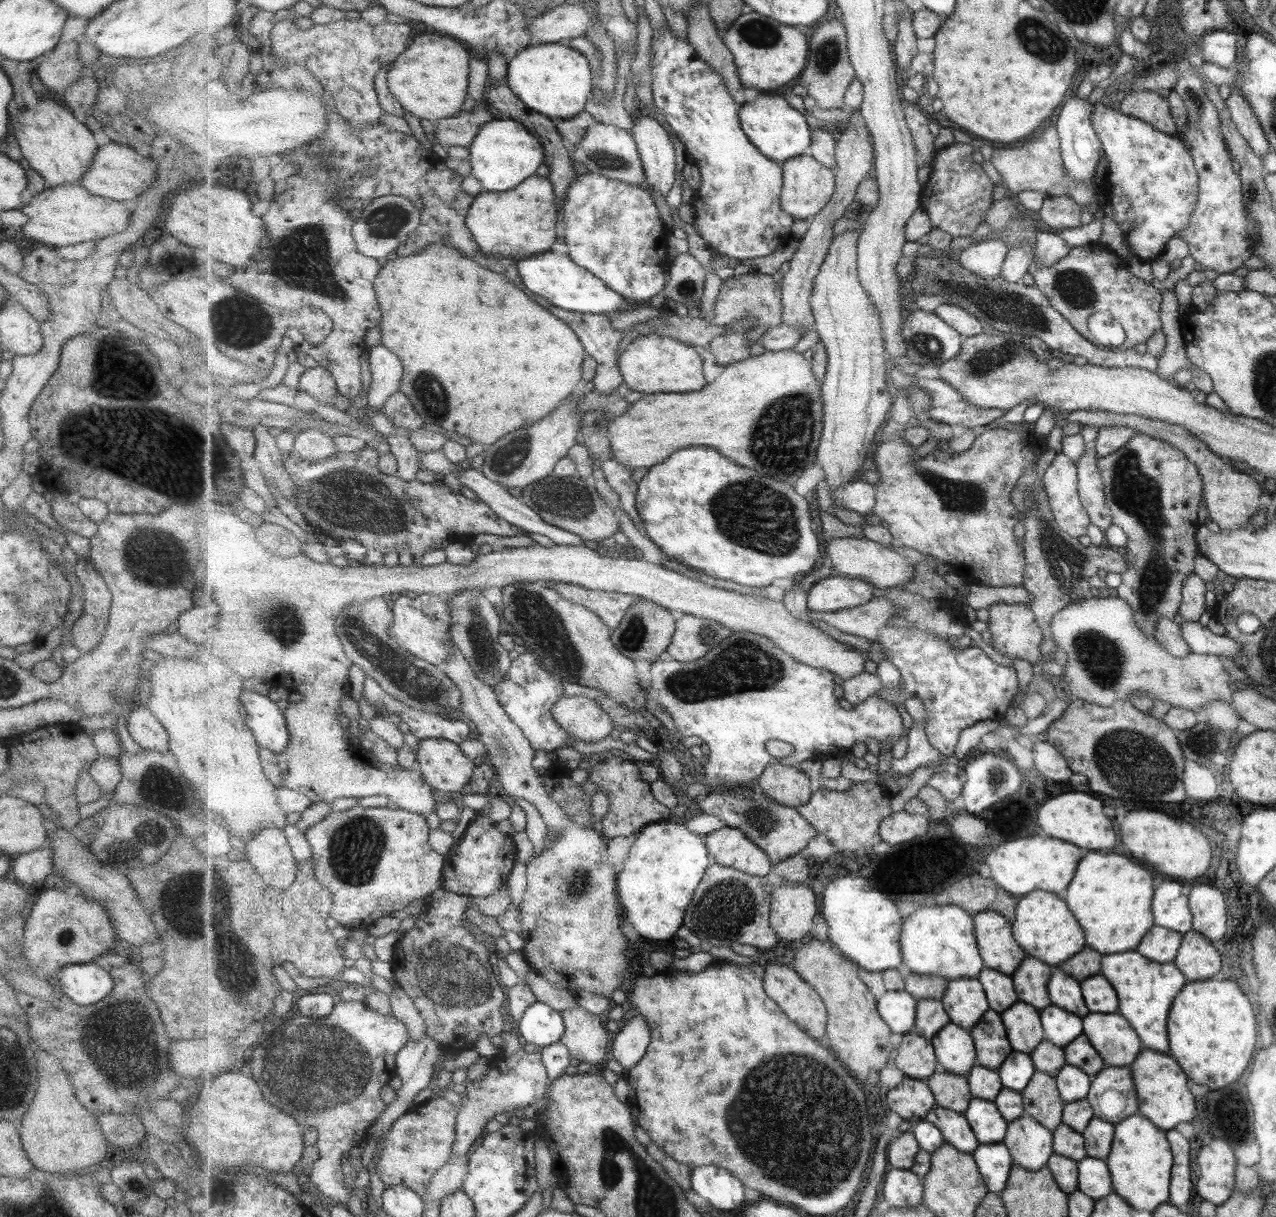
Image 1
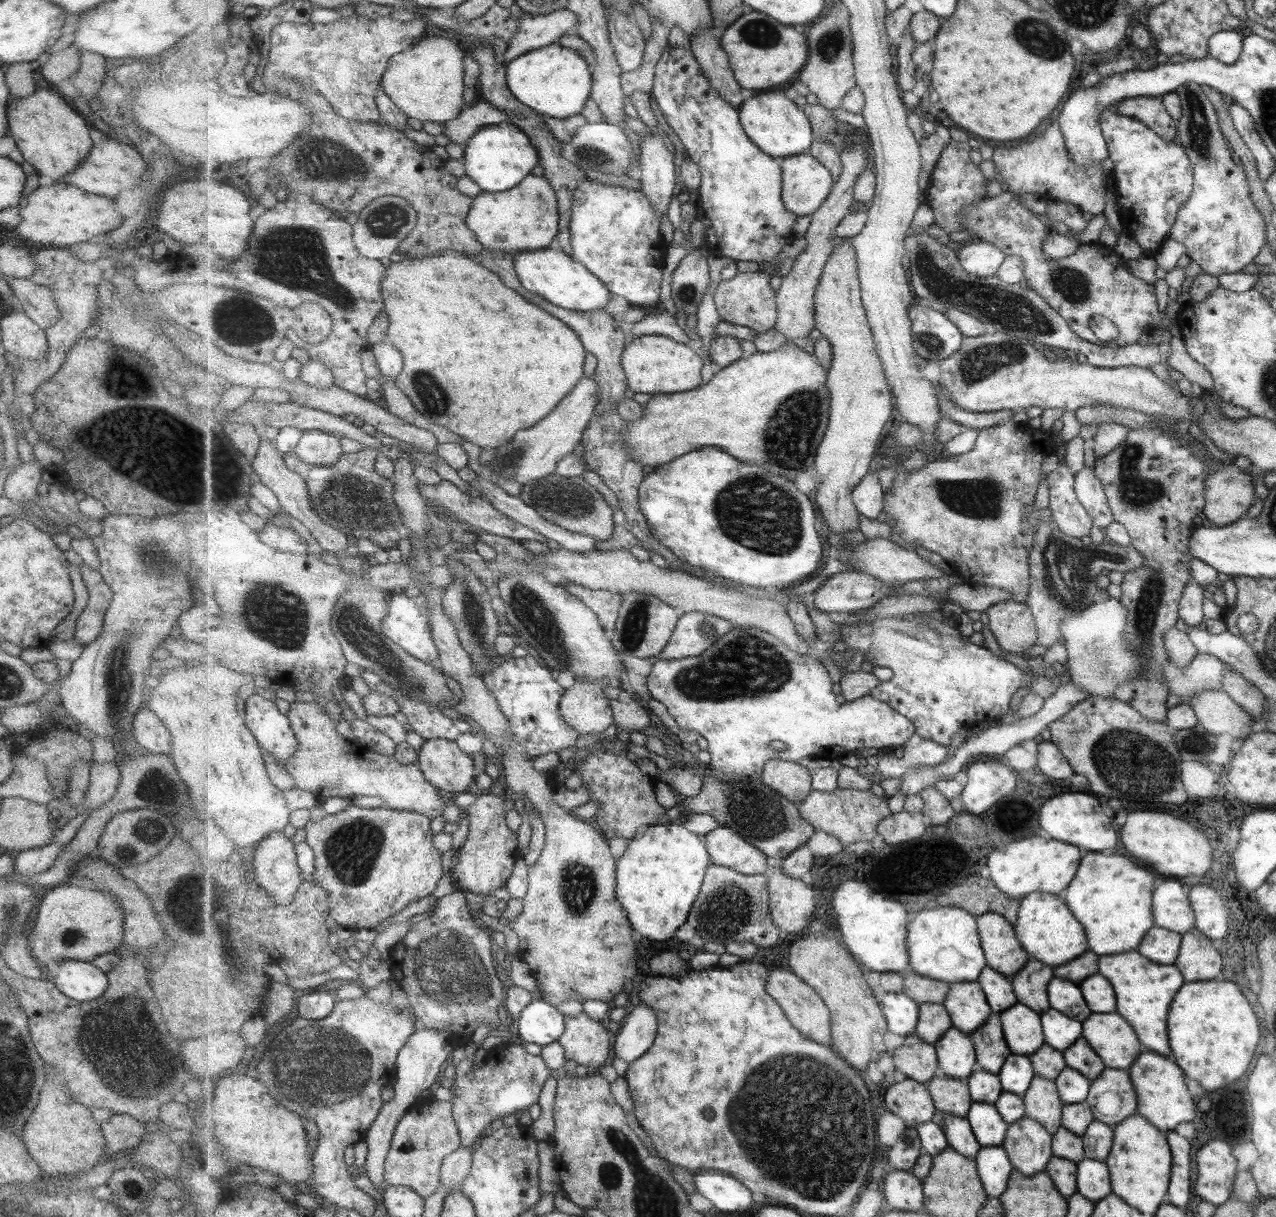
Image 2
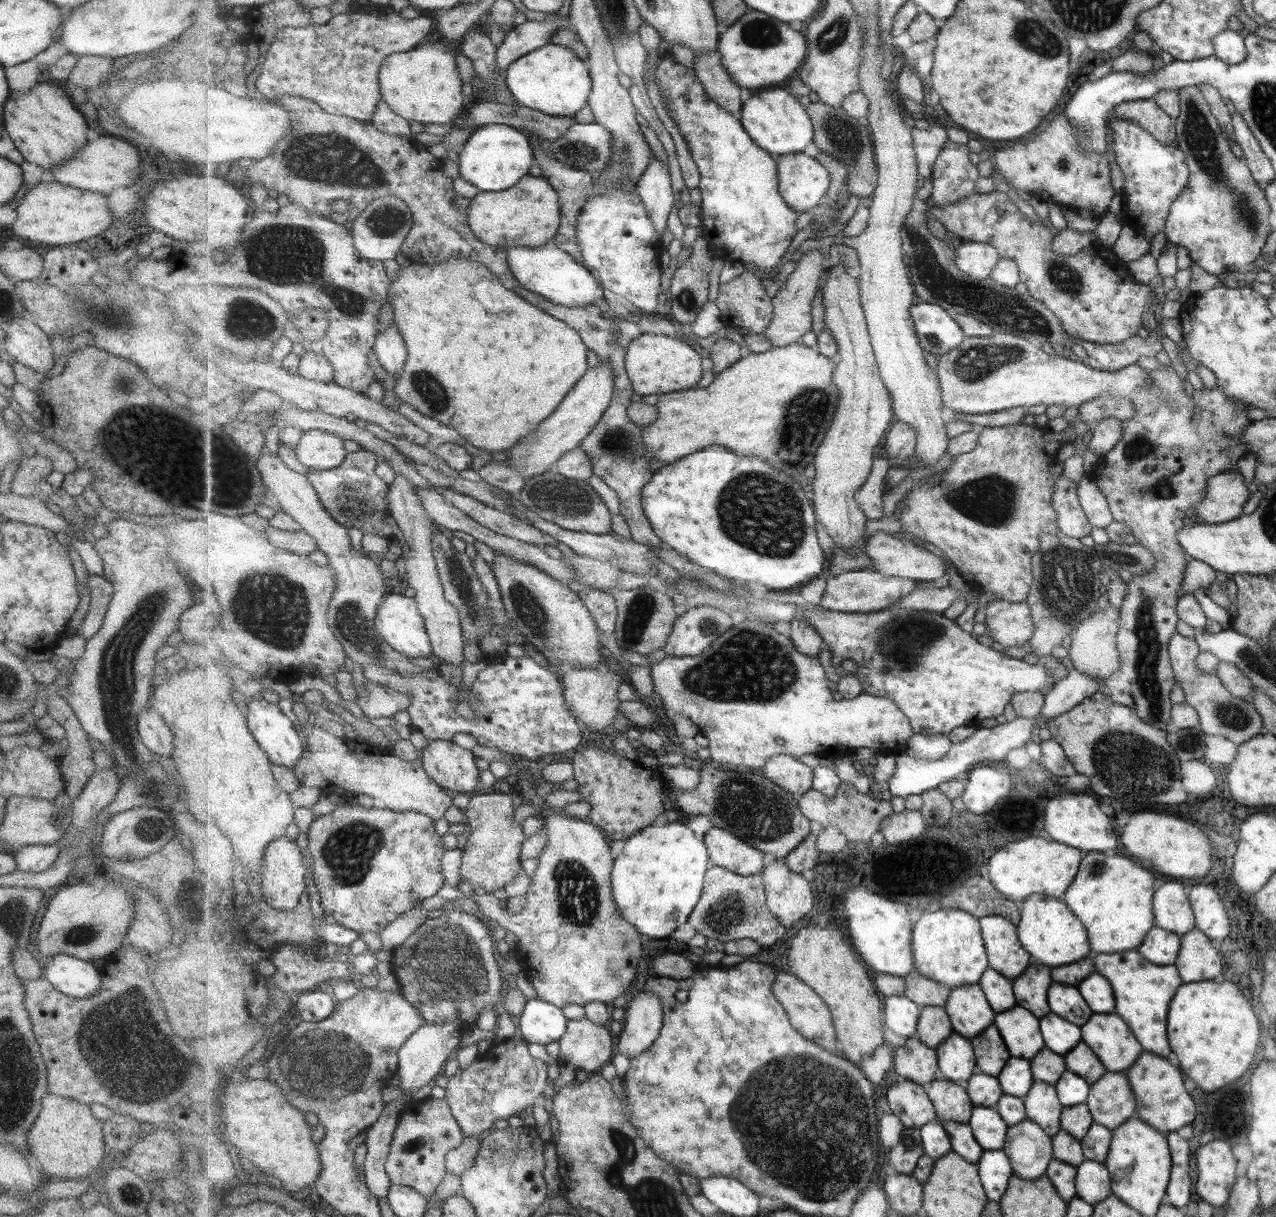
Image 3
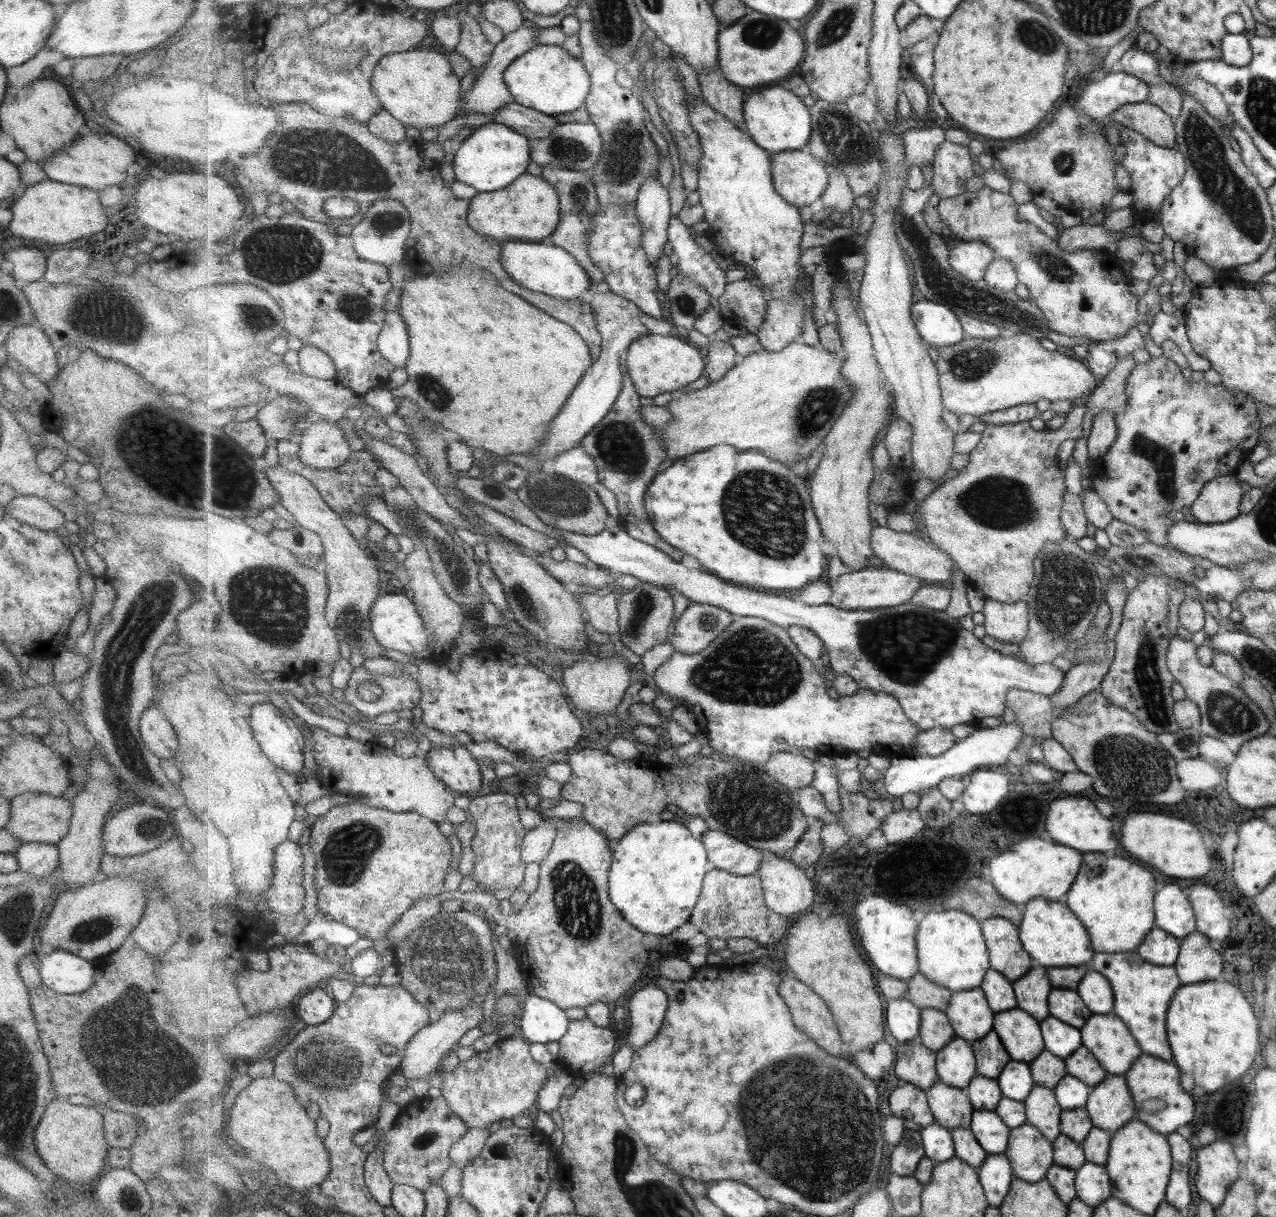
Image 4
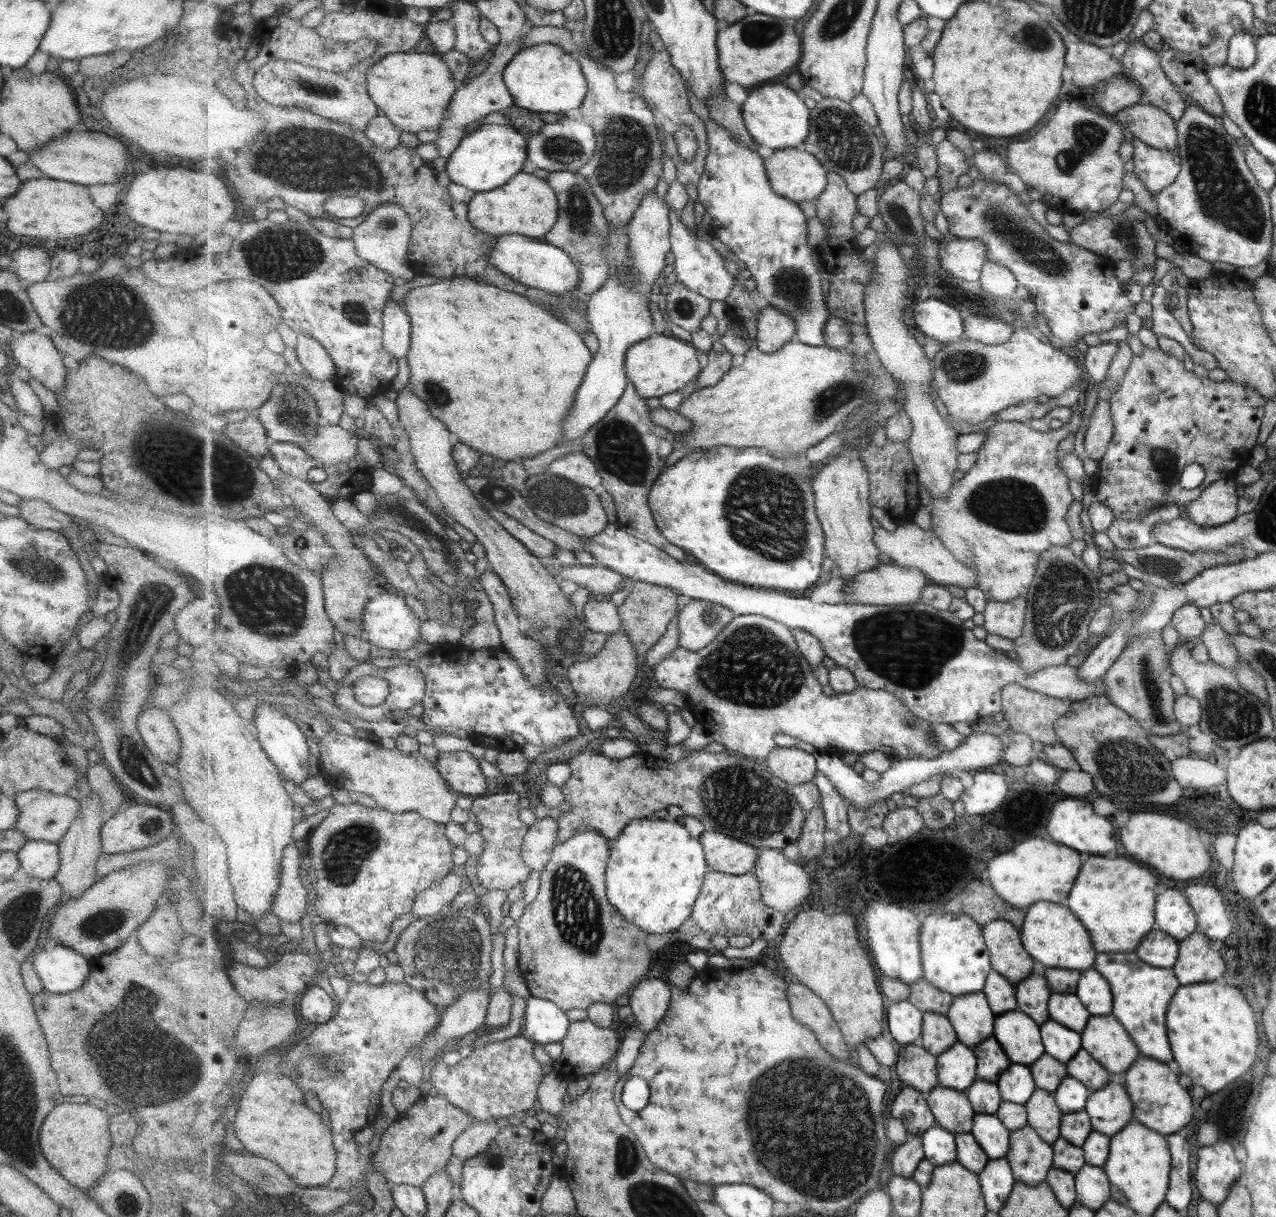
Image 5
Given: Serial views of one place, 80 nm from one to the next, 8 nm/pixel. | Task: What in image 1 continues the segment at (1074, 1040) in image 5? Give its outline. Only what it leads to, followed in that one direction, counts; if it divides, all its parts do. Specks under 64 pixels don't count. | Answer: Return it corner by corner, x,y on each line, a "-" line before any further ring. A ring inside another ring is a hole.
1050,1004
1040,1010
1042,1029
1045,1041
1063,1048
1082,1033
1082,1018
1065,1010
1063,1007

